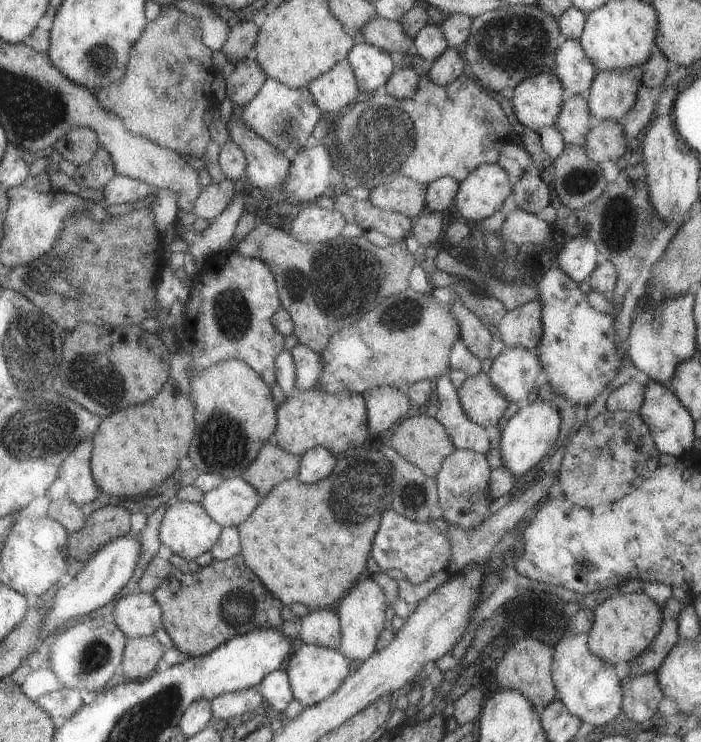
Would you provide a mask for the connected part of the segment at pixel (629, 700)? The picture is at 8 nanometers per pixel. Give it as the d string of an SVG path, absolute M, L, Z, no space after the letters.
M655 672L627 675L621 680L621 693L621 711L634 722L654 716L664 697Z

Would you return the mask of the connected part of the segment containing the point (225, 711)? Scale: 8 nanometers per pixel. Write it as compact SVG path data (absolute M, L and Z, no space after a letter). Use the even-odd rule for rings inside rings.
M258 685L224 693L210 701L213 714L211 726L214 726L218 720L230 720L247 712L252 713L256 710L262 712L262 703L264 702Z

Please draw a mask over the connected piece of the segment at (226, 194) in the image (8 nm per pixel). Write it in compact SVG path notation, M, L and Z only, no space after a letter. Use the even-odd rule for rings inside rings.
M225 179L219 183L210 183L204 187L198 195L192 210L195 218L207 218L214 222L235 197L235 184L230 179Z

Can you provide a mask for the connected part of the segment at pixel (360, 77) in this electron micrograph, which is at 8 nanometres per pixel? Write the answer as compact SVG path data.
M366 42L354 45L346 59L352 67L361 97L382 89L398 66L396 57Z

